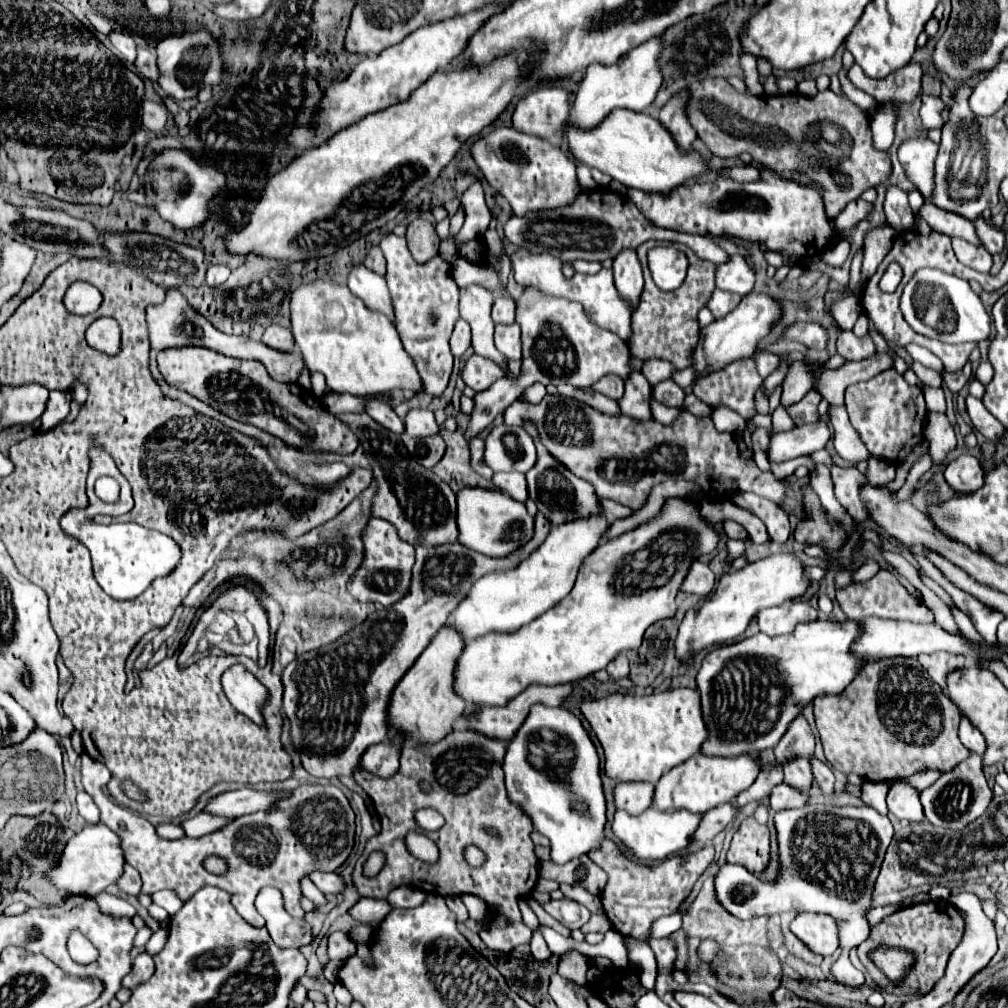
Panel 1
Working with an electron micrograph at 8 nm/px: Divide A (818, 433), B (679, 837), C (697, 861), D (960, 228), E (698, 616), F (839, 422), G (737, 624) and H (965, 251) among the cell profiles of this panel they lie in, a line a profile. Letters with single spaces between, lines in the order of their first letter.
A
B
C
D
E G
F
H

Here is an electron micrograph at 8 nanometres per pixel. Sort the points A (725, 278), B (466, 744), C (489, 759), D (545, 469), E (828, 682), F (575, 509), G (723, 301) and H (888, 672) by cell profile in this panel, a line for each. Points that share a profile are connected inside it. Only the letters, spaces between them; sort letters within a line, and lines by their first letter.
A
B C
D F
E
G
H

